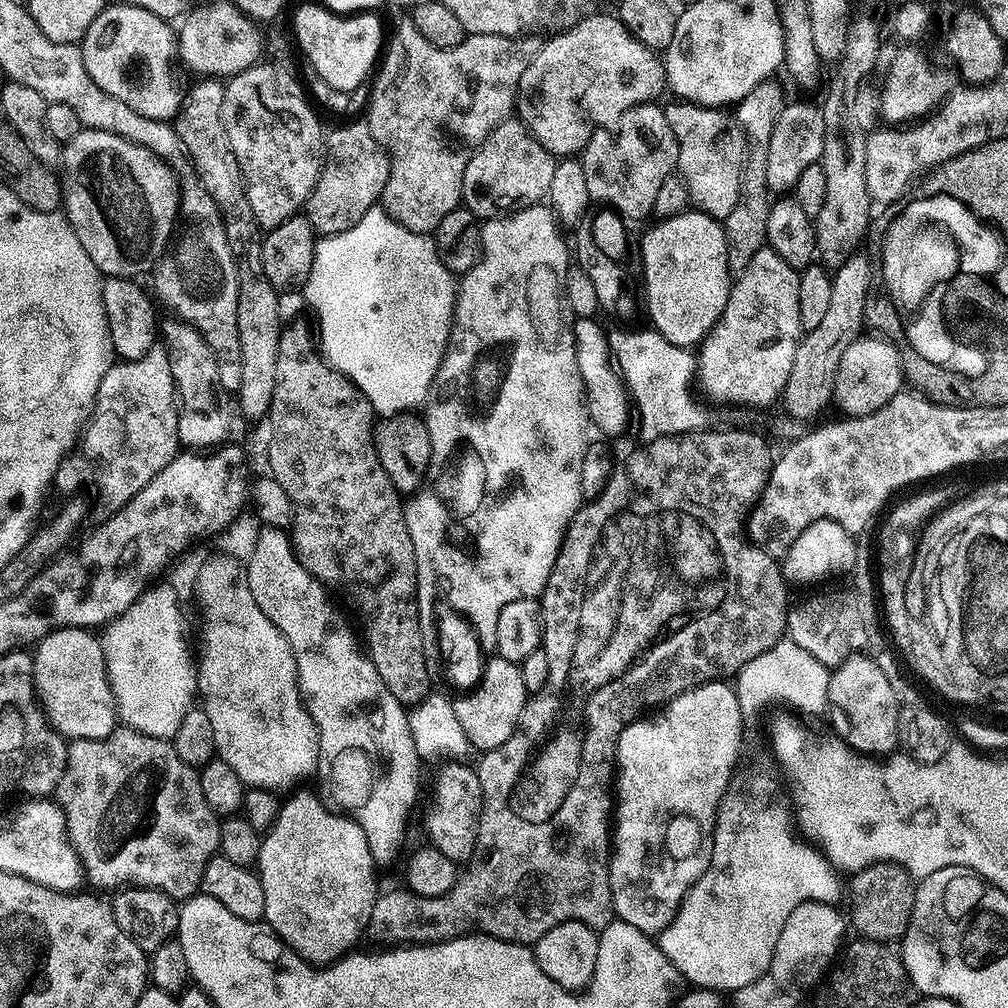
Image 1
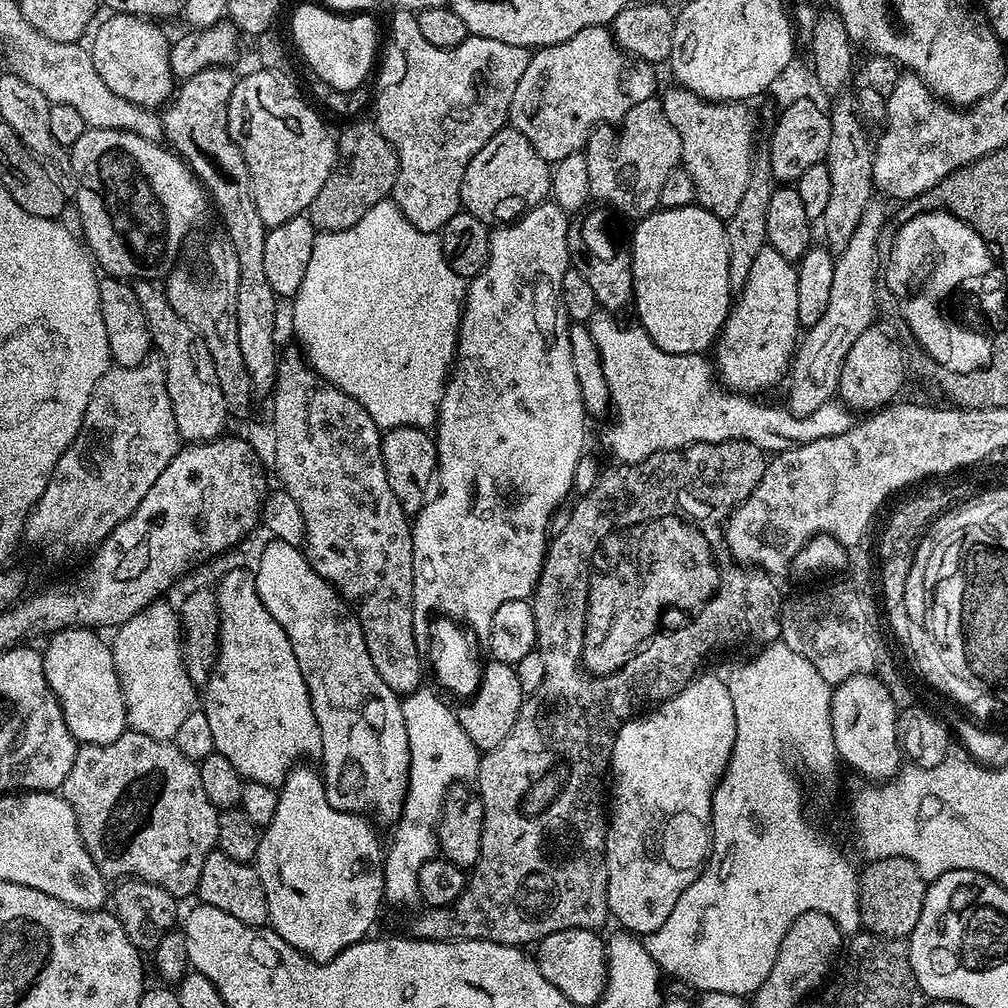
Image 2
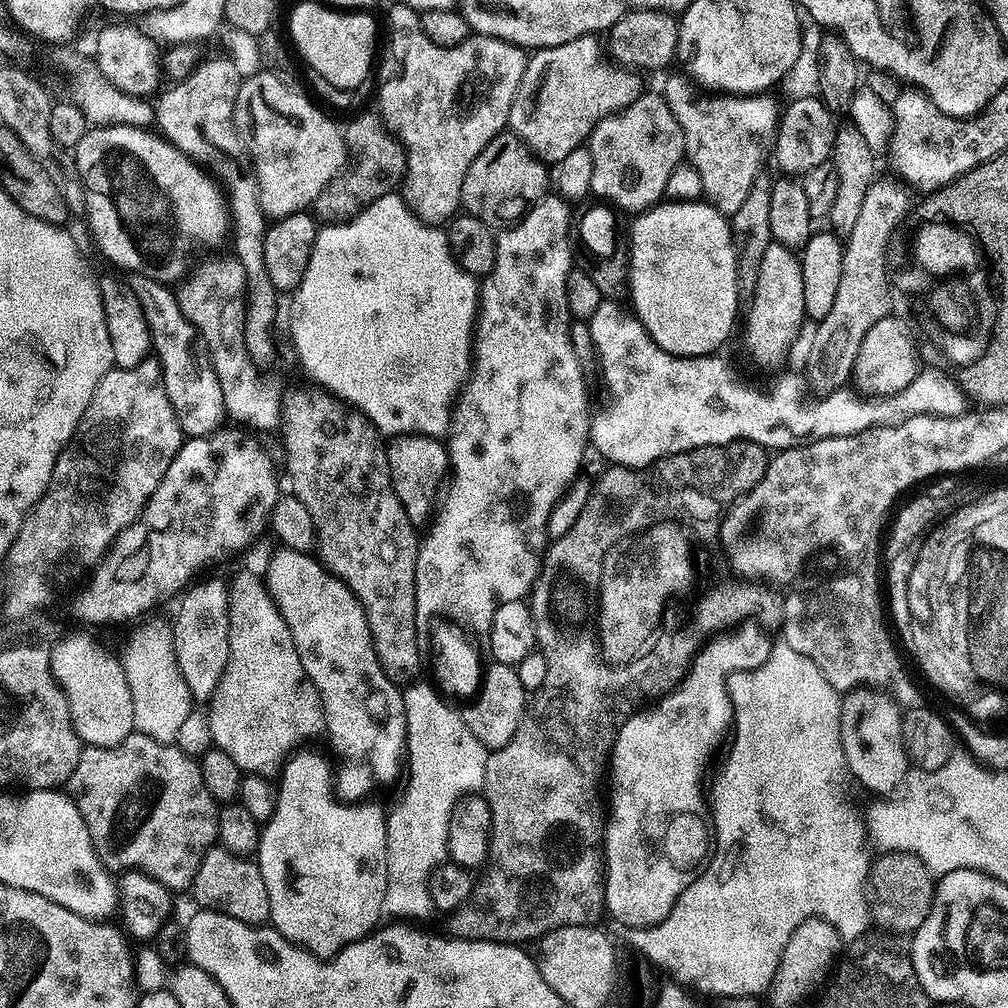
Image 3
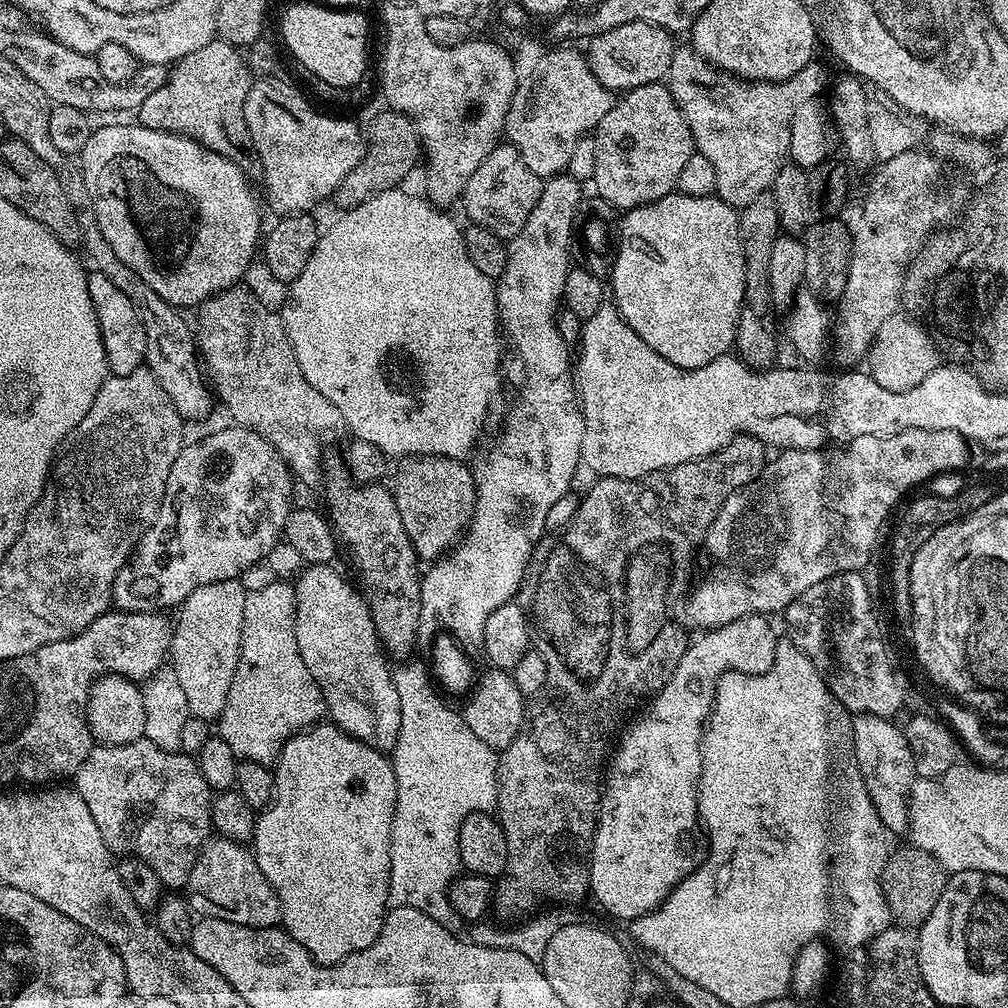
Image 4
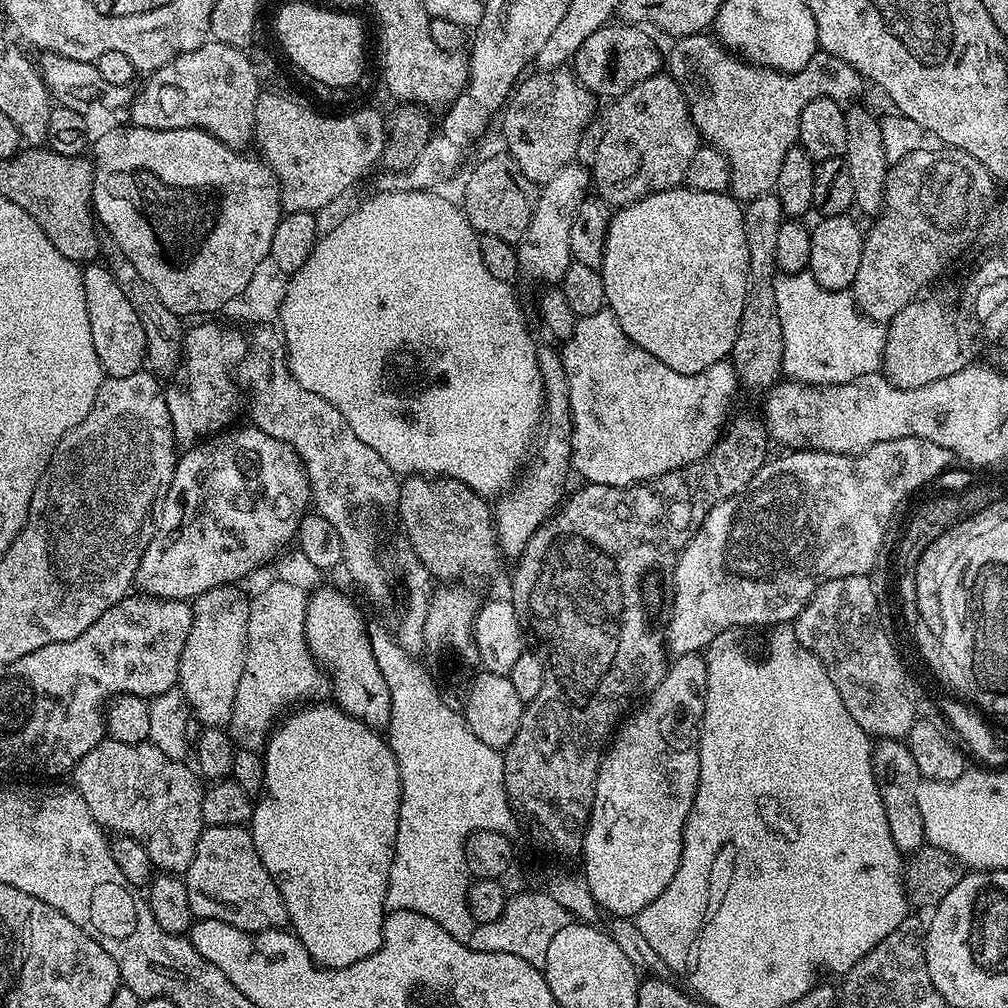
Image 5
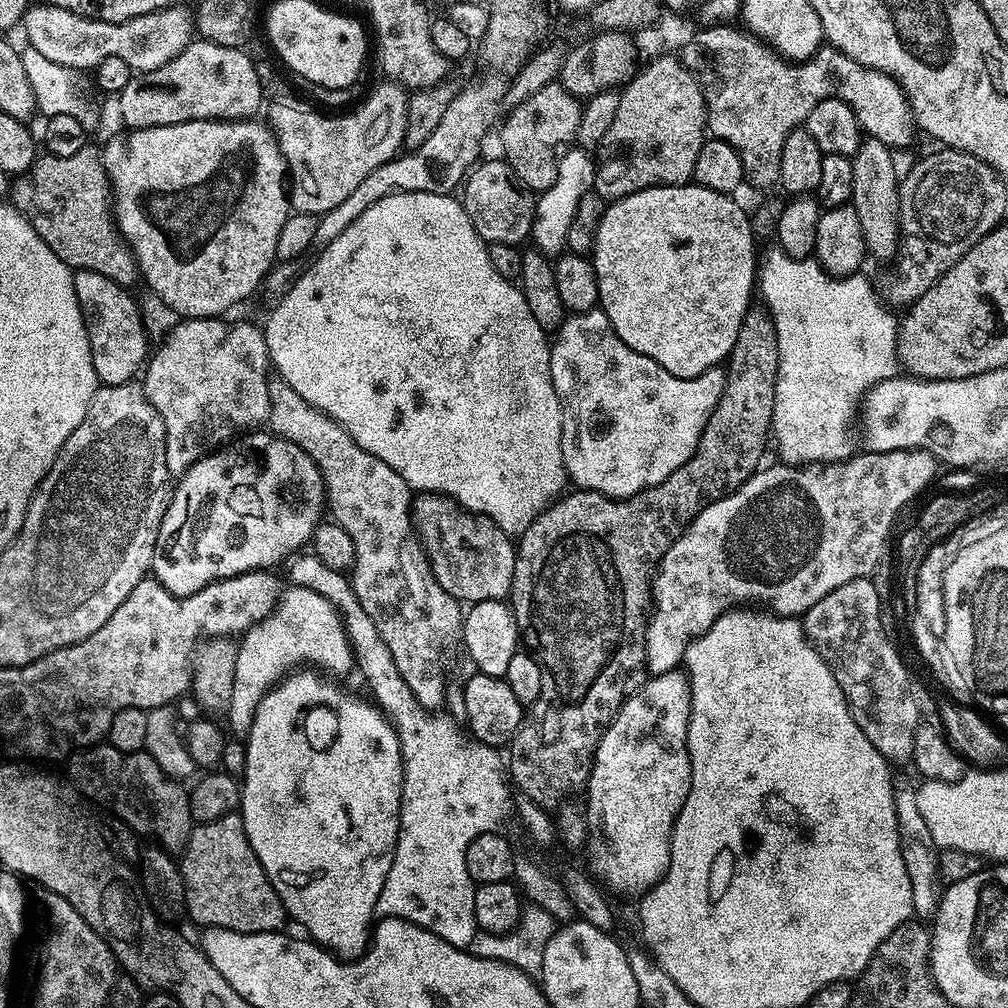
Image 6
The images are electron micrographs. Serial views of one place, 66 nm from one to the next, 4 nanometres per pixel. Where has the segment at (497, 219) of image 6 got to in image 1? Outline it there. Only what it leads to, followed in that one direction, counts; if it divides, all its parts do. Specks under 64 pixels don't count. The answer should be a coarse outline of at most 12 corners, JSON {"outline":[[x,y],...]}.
{"outline":[[523,120],[470,158],[462,204],[477,218],[547,197],[558,160]]}

